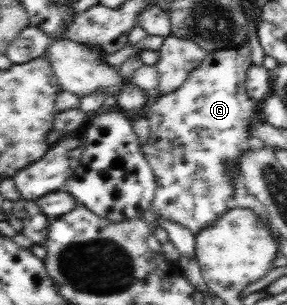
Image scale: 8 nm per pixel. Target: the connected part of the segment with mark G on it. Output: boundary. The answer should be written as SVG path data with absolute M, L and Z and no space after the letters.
M248 43L224 50L213 50L207 53L200 66L191 72L182 86L174 92L162 95L154 103L146 104L144 115L150 123L150 138L142 145L142 154L156 177L154 198L150 202L149 210L158 218L185 226L194 235L228 210L226 201L233 200L234 185L226 177L226 164L239 171L238 157L252 150L247 128L260 111L261 103L252 100L244 86L246 73L252 65Z

